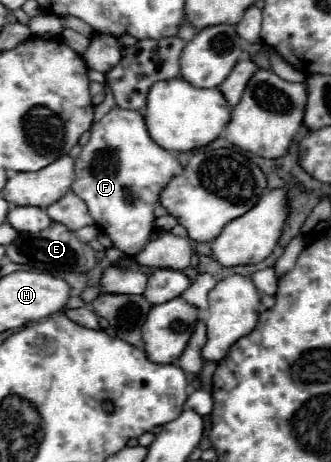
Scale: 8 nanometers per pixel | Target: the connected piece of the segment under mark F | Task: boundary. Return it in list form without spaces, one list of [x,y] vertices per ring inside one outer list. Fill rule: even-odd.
[[[112,107],[100,121],[92,125],[90,141],[82,147],[82,153],[76,159],[76,181],[72,191],[86,203],[94,223],[106,233],[114,247],[136,259],[136,255],[146,247],[150,233],[154,231],[154,207],[160,201],[160,191],[170,183],[172,177],[182,173],[182,165],[174,153],[162,149],[146,129],[146,121],[142,113],[134,113],[130,109]]]

